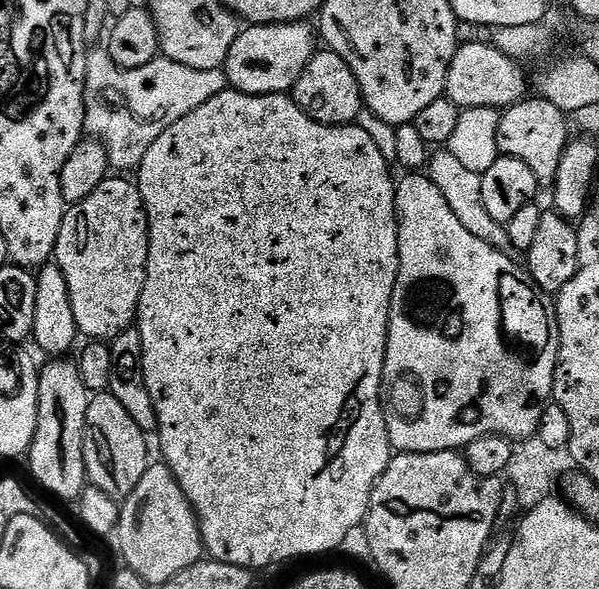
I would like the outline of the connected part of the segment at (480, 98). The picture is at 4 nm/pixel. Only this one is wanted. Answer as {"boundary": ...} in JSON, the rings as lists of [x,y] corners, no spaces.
{"boundary":[[[463,41],[448,68],[445,97],[451,98],[462,110],[515,106],[528,94],[526,74],[518,62],[521,61],[517,57],[501,50],[493,41]]]}

